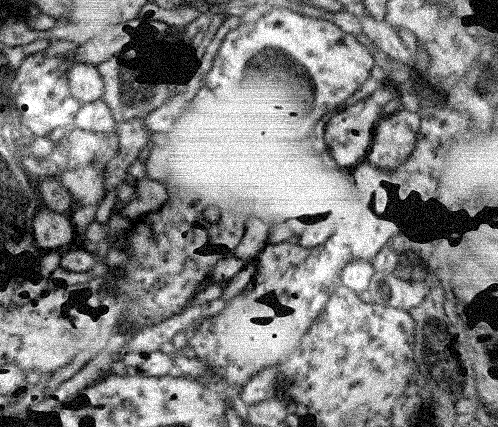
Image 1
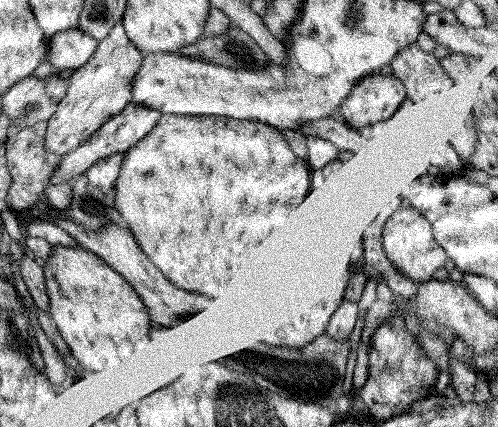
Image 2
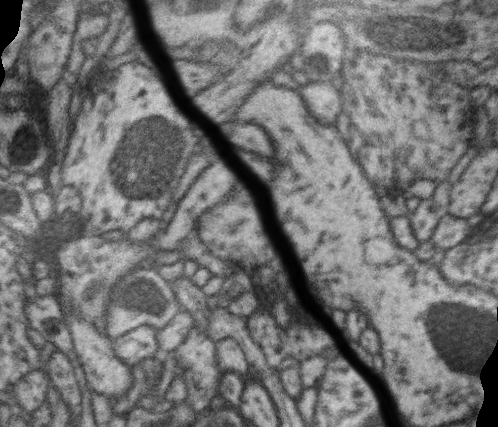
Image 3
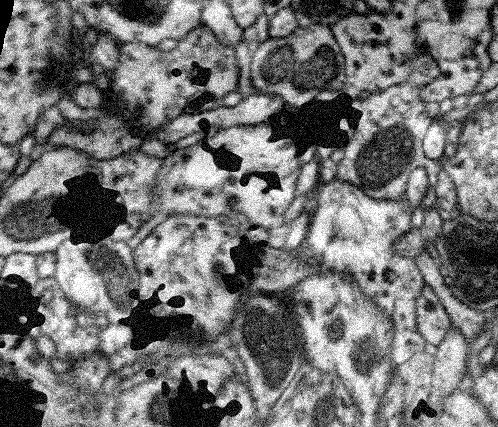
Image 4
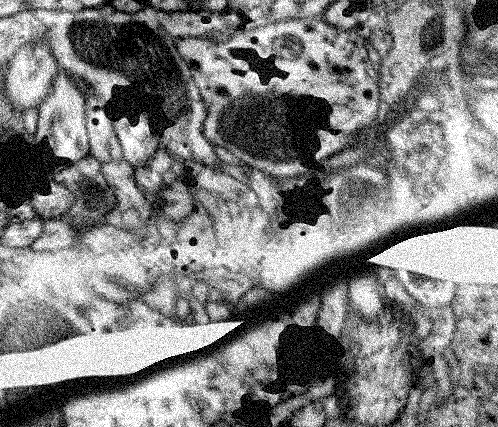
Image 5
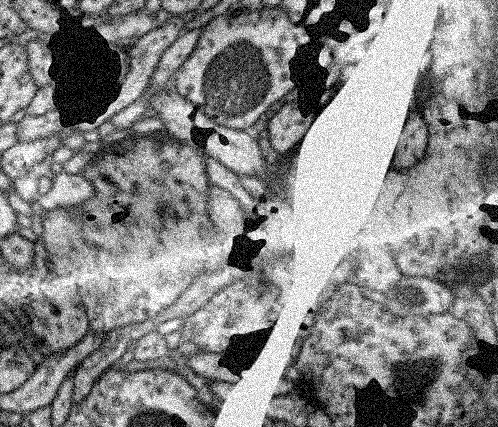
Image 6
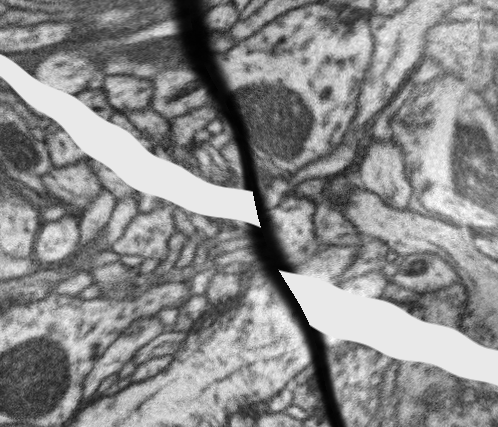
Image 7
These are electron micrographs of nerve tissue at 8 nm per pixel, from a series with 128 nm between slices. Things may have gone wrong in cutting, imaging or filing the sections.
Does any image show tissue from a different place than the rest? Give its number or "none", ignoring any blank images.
2

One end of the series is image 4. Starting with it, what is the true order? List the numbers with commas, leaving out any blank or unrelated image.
4, 5, 7, 3, 1, 6

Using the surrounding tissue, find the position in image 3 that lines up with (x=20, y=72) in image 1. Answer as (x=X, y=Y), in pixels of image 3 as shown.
(x=109, y=413)

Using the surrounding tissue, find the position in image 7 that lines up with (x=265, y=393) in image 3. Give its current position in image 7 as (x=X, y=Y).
(x=78, y=243)

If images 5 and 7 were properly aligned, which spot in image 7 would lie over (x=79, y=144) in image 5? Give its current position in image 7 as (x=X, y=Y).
(x=106, y=112)

